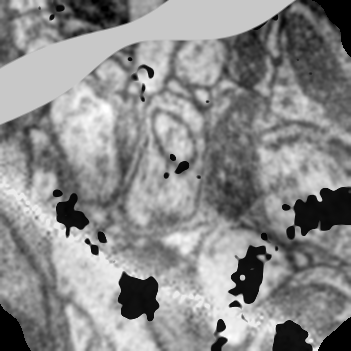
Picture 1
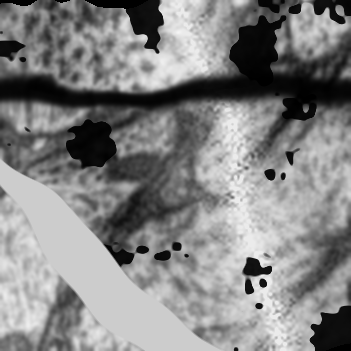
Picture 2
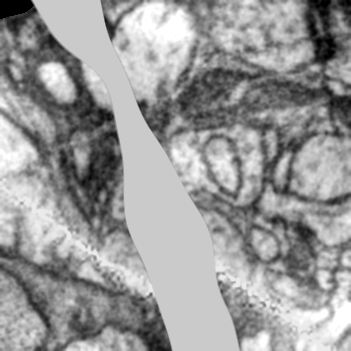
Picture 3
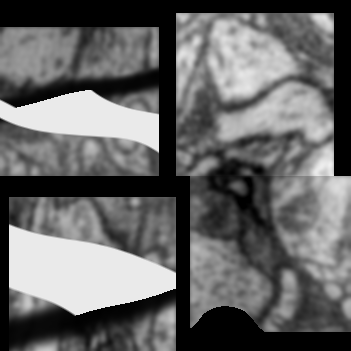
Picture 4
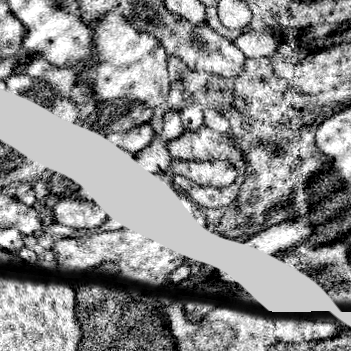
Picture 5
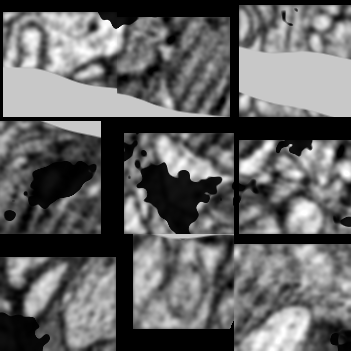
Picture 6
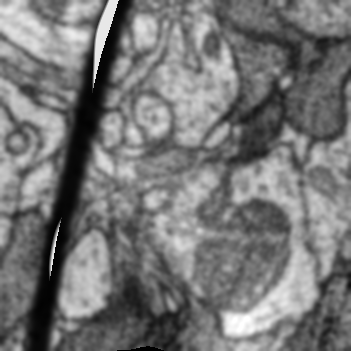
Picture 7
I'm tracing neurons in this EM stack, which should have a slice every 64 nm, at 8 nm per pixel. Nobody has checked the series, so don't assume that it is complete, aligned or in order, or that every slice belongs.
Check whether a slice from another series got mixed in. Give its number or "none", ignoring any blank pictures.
2

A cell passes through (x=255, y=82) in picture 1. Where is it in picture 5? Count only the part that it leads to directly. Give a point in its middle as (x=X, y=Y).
(x=201, y=48)

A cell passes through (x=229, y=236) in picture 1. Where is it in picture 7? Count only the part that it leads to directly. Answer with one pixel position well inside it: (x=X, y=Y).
(x=80, y=284)

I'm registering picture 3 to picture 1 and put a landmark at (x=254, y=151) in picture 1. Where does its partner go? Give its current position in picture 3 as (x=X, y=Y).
(x=273, y=73)

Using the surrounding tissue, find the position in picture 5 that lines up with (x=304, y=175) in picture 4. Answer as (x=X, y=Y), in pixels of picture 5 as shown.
(x=4, y=49)

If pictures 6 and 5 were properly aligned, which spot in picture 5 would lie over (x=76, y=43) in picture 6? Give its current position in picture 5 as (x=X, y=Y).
(x=154, y=257)

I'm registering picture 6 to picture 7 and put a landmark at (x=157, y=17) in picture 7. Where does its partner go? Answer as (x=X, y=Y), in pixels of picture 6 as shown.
(x=321, y=206)

